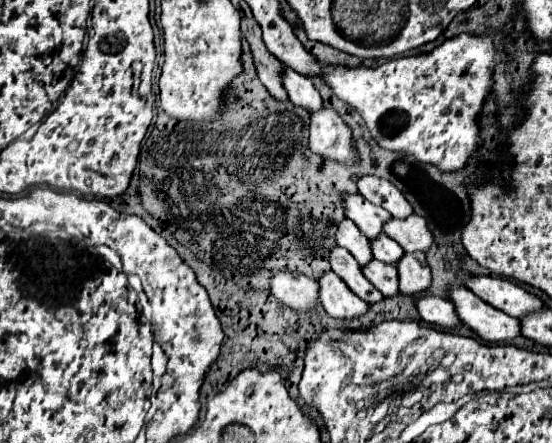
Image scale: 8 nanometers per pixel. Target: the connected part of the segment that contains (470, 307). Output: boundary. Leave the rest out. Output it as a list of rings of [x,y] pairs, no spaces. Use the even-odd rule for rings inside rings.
[[[450,287],[448,299],[456,305],[456,313],[462,323],[476,331],[482,339],[490,343],[506,343],[522,337],[520,319],[490,307],[490,303],[478,299],[478,295],[474,295],[470,289]]]

